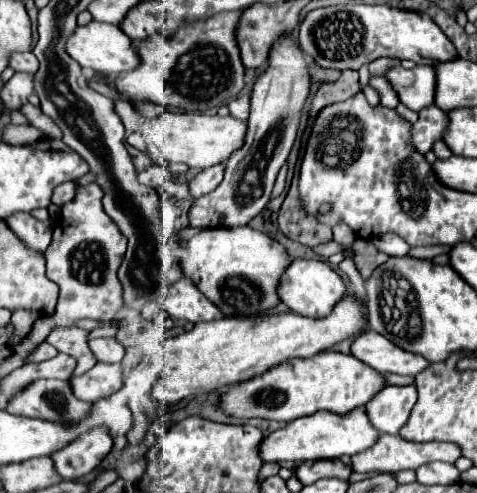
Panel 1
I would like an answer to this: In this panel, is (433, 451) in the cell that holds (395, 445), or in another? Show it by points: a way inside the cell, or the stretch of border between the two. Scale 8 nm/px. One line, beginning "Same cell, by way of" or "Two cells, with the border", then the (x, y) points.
Same cell, by way of (418, 458)

